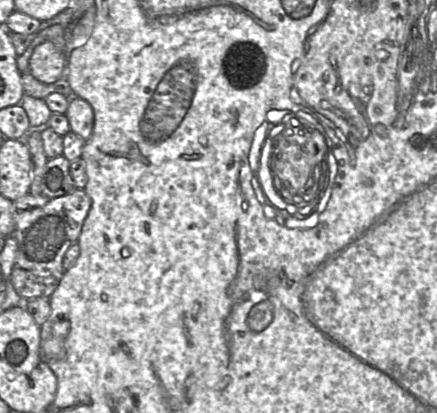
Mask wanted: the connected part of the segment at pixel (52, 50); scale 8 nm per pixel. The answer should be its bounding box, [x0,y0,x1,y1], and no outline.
[29,41,65,84]

